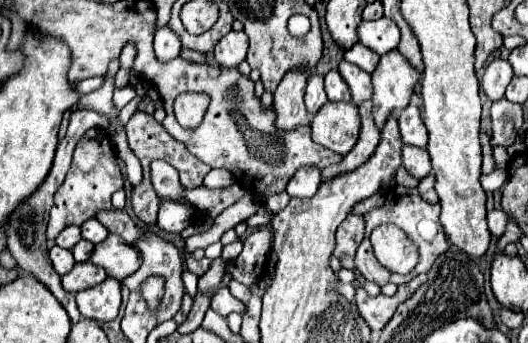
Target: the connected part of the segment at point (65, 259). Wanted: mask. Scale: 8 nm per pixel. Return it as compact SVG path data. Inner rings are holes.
M51 247L51 261L53 261L53 267L59 275L65 275L67 271L71 271L71 267L75 265L75 259L71 255L69 249L61 249L61 247Z

